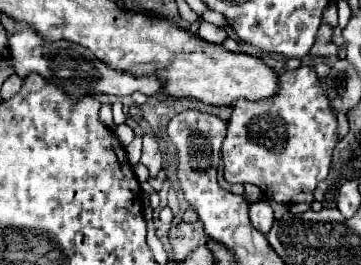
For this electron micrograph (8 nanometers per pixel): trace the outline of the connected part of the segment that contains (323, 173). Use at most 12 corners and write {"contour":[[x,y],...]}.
{"contour":[[313,66],[239,98],[225,180],[313,202],[337,118]]}

